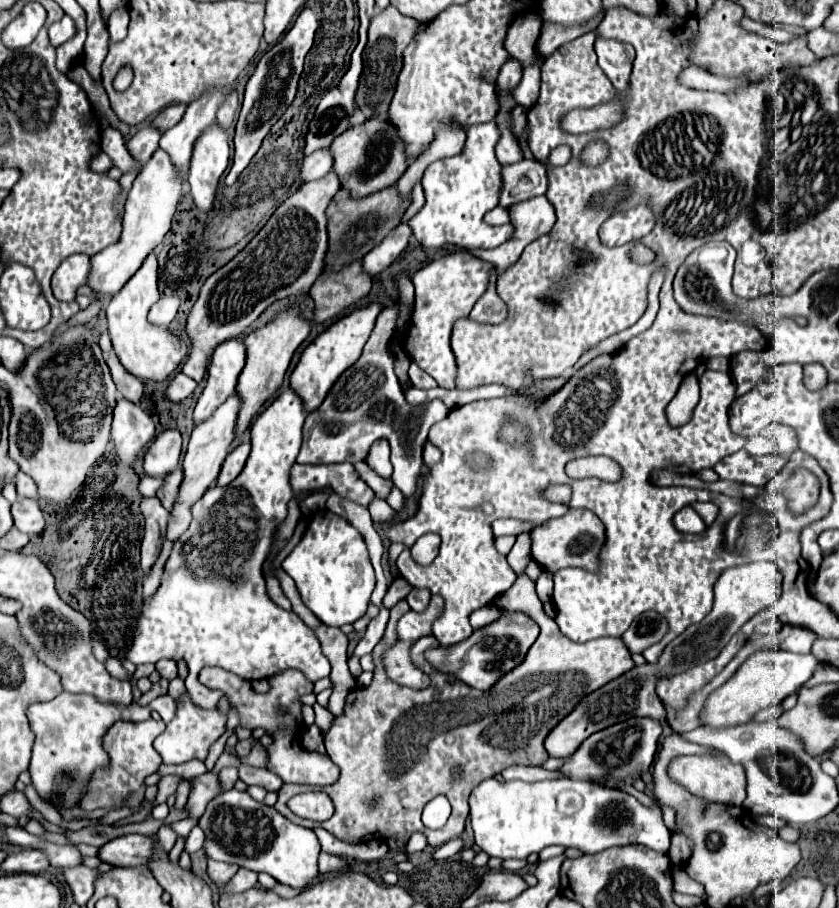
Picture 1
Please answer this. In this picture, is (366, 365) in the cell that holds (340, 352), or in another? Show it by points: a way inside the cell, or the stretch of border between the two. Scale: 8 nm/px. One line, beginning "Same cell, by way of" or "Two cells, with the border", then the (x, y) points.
Two cells, with the border (307, 414), (313, 413), (322, 405), (328, 391), (336, 383), (338, 377), (348, 367), (351, 367), (358, 361), (377, 319)

